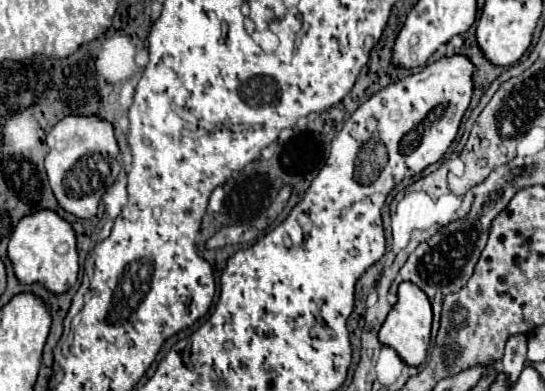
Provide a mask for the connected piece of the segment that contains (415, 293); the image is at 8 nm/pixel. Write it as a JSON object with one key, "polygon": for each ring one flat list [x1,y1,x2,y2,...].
{"polygon":[[401,282,397,290,397,304,387,314,387,320,379,330,379,340,381,344,391,346,409,366,419,366,427,356,427,348,431,340,431,320,433,320,433,312,427,294,413,282]]}

